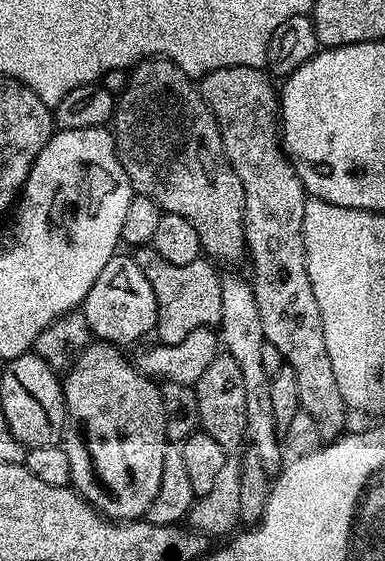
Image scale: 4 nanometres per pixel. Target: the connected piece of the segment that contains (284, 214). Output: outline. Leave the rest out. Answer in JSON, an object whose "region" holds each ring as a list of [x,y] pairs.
{"region":[[[230,66],[207,72],[199,77],[198,87],[210,114],[214,114],[222,138],[222,150],[238,178],[244,195],[244,242],[247,259],[252,259],[250,283],[258,302],[258,318],[262,318],[262,334],[265,341],[274,344],[283,363],[294,370],[298,381],[300,411],[310,414],[318,422],[321,441],[331,442],[345,431],[346,405],[338,381],[334,378],[334,366],[330,366],[330,350],[326,350],[326,334],[322,334],[322,318],[318,310],[318,298],[314,298],[314,286],[310,286],[310,274],[306,270],[304,249],[304,202],[306,193],[292,163],[284,154],[278,135],[278,92],[264,68]]]}

